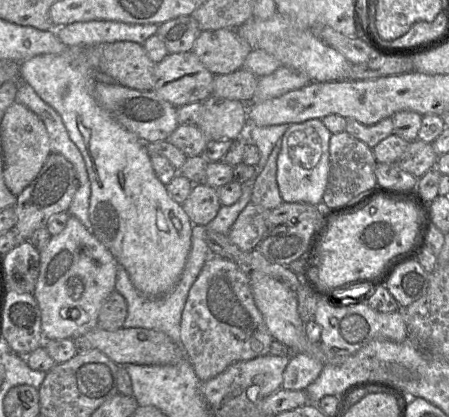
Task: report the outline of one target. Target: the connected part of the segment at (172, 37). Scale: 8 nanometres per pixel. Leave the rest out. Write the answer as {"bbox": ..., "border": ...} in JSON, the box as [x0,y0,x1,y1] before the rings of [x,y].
{"bbox":[156,16,201,54],"border":[[[191,16],[171,19],[158,26],[156,35],[165,43],[170,54],[190,52],[201,32],[198,22]]]}

